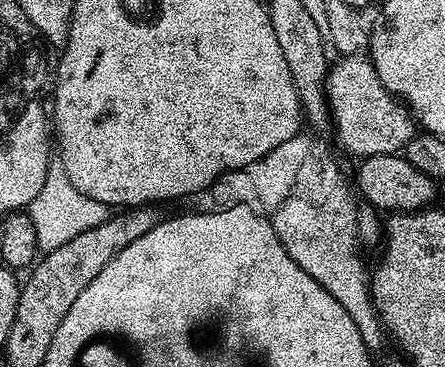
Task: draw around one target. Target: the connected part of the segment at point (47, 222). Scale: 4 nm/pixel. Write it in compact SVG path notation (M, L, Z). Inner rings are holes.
M54 157L47 167L46 180L42 190L28 206L28 214L34 223L37 248L43 252L57 249L62 244L90 231L91 227L100 226L110 216L109 206L82 194L69 181L66 167L58 157Z

